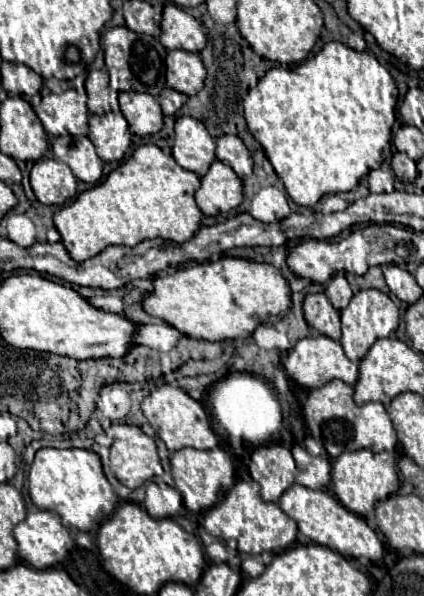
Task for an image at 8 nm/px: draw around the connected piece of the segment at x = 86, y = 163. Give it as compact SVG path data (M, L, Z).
M58 136L56 142L52 144L54 158L68 164L72 174L88 184L94 184L102 178L102 160L94 150L94 144L82 136Z

